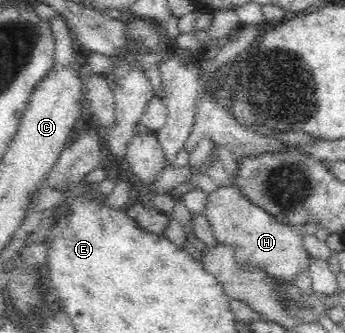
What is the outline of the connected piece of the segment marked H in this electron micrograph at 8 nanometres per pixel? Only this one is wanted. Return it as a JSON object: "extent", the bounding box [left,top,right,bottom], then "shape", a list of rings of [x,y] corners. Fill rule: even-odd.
{"extent":[204,186,309,280],"shape":[[[234,186],[219,188],[210,194],[204,215],[220,243],[235,244],[239,248],[239,260],[256,263],[274,279],[295,280],[300,270],[306,272],[309,256],[304,250],[298,229],[280,224],[269,212],[250,202]]]}

